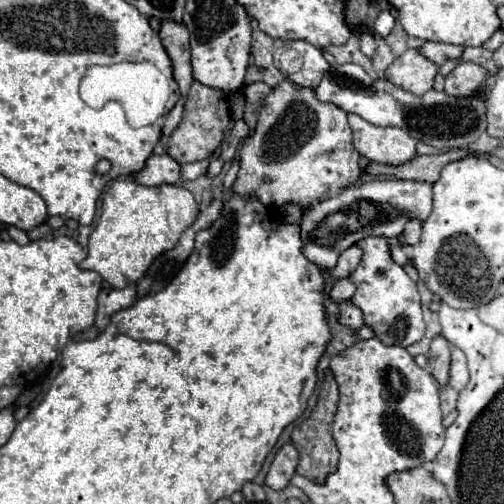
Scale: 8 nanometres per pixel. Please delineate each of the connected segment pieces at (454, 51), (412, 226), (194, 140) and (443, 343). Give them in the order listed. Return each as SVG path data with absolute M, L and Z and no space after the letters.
M426 41L420 47L420 53L426 55L430 61L434 61L440 67L448 59L460 59L462 53L464 53L464 45L450 45L450 43L432 43L432 41Z
M410 221L408 225L406 225L406 229L404 229L404 243L406 245L416 245L416 243L420 243L420 233L422 233L422 227L420 227L420 223L418 221Z
M194 81L190 87L190 93L186 97L186 103L184 103L182 121L176 127L176 131L170 135L168 155L172 159L176 159L180 165L208 159L216 151L216 147L224 141L228 123L230 123L230 115L228 115L226 95L222 91L216 91L212 87L204 87L202 83Z
M434 337L428 357L428 369L440 385L448 385L450 379L450 343L444 337Z

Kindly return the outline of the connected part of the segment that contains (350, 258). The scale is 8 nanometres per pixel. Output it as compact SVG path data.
M358 245L348 247L348 249L340 255L338 265L330 271L330 275L336 277L336 279L344 279L344 277L348 277L348 275L358 267L360 259L362 259L362 249L360 249Z

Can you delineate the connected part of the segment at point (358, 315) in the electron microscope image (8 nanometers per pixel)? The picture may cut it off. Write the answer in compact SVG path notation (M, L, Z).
M342 303L342 309L340 309L340 323L352 327L352 329L360 329L364 327L364 315L358 307L354 307L352 303Z

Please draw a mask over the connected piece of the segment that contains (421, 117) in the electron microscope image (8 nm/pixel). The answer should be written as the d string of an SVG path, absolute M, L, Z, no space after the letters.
M356 63L330 67L324 73L324 79L320 81L320 85L314 87L314 95L322 103L334 103L346 113L360 115L372 125L392 125L392 127L408 129L412 131L414 139L420 139L422 143L434 145L444 151L468 147L472 141L476 141L486 131L484 97L458 99L458 97L440 93L436 89L430 89L422 97L412 95L410 91L404 91L402 87L396 87L394 83L386 79L382 81L374 79Z

